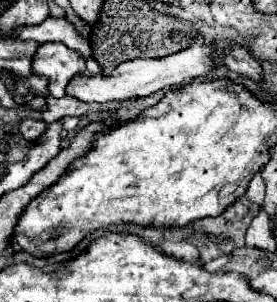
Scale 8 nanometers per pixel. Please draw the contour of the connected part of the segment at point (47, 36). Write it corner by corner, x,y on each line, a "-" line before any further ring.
46,18
42,24
38,26
28,26
18,30
16,34
22,40
34,40
38,44
46,44
46,42
64,42
68,48
84,54
84,58
92,58
92,48
88,44
88,38
80,36
74,28
72,22
68,20
58,20
58,18

